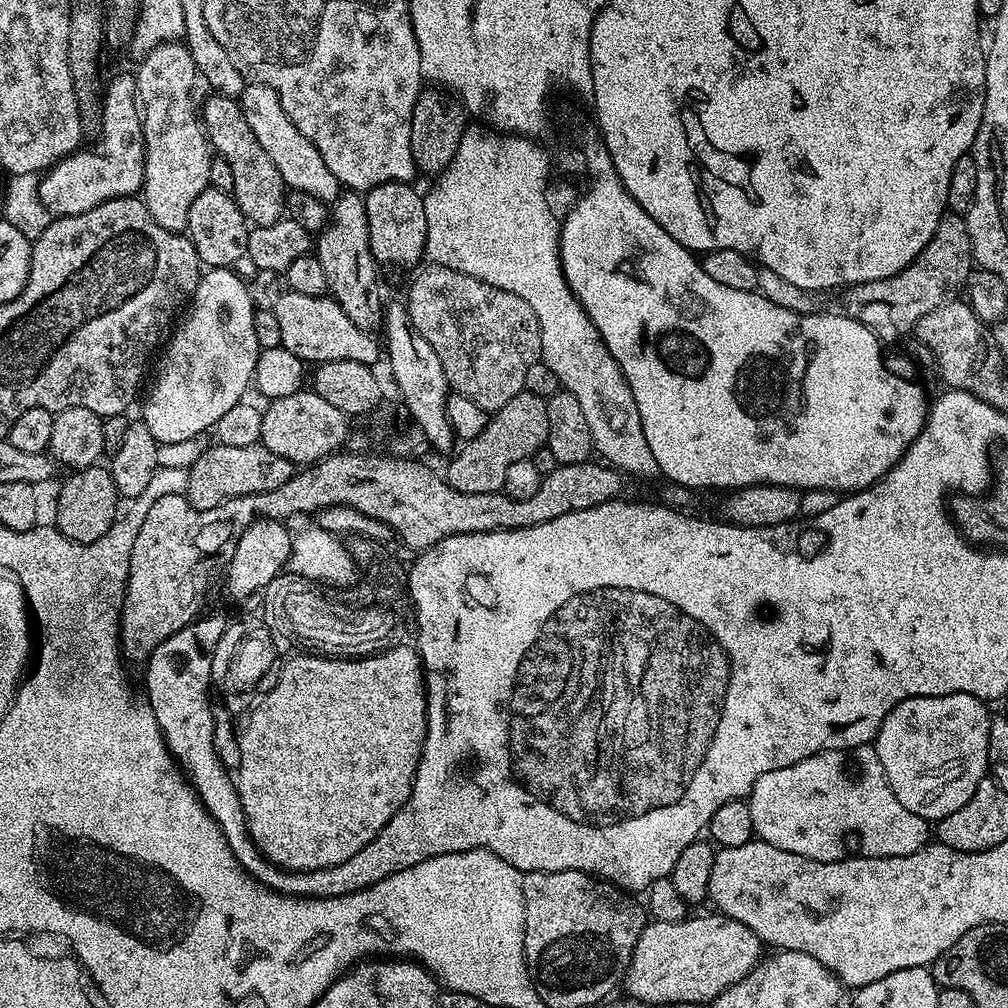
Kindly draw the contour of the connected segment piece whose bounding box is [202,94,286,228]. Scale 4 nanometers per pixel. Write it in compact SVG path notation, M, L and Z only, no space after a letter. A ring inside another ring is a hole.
M219 94L209 97L202 104L204 135L215 155L224 160L234 174L231 191L233 198L238 202L249 225L261 228L278 222L286 212L286 185L282 174L278 174L278 166L274 166L274 158L266 154L266 149L262 142L258 142L254 130L250 130L250 122L246 122L246 114L242 114L239 99Z

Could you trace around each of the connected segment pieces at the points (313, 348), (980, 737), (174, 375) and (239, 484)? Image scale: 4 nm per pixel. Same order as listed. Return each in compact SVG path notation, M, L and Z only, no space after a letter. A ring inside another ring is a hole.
M281 291L276 305L271 305L270 311L278 318L278 327L282 329L280 347L290 350L298 359L311 362L316 360L317 365L328 360L349 360L362 362L369 366L375 365L375 360L382 356L382 348L371 331L359 328L350 322L350 314L338 306L331 295L311 296L297 292Z
M946 694L945 696L915 696L914 698L906 698L894 705L890 710L890 714L886 714L886 718L882 722L882 726L878 730L874 741L876 762L882 766L884 779L892 787L892 795L896 796L898 802L902 806L906 806L906 810L910 814L914 814L917 820L939 822L942 818L954 814L954 810L962 810L962 806L966 806L966 802L970 802L970 798L974 798L978 786L989 775L988 743L990 742L990 726L992 725L993 717L991 715L988 716L988 708L989 705L976 696L971 696L970 694Z
M209 268L201 275L196 292L190 298L190 303L187 305L186 313L188 317L184 321L181 319L175 325L174 331L171 333L172 341L168 344L168 349L164 352L164 357L160 360L160 369L156 372L156 381L152 384L152 389L148 392L148 397L144 400L144 416L142 423L148 427L150 434L154 434L157 444L167 446L167 444L184 444L187 440L192 440L195 436L200 436L204 431L215 429L218 418L222 418L222 414L226 414L226 410L230 410L235 404L241 403L245 399L244 391L250 388L256 374L256 363L262 351L258 342L258 334L254 334L254 318L256 317L258 308L257 305L252 305L252 292L244 285L242 277L232 268Z
M219 442L213 443L213 448L208 448L188 468L187 497L198 510L210 510L230 498L239 496L253 496L270 490L283 488L286 482L294 475L294 466L286 458L278 458L264 444L251 444L250 446L226 446Z

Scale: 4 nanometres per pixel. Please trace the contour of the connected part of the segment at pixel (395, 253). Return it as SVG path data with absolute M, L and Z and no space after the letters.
M411 183L379 184L364 196L370 250L377 265L393 264L396 268L408 268L411 264L419 265L425 259L426 206L423 195L419 191L416 193L412 187Z

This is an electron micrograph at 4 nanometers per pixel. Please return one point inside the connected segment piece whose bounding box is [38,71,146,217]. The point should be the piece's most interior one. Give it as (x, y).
(64, 187)

